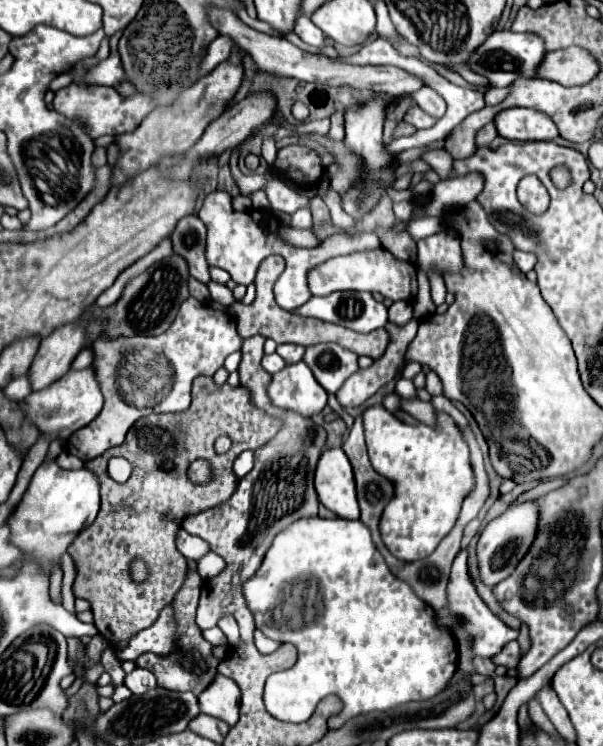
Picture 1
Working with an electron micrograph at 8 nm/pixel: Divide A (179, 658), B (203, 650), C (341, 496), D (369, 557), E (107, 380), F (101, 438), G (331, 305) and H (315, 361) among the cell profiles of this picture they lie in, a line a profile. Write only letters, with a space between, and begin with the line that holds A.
A B
C
D
E F
G
H

